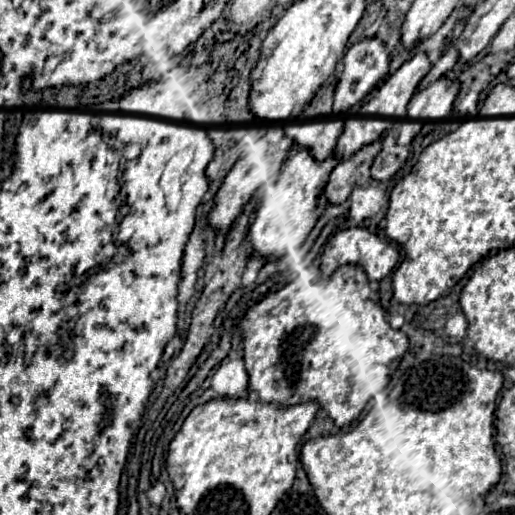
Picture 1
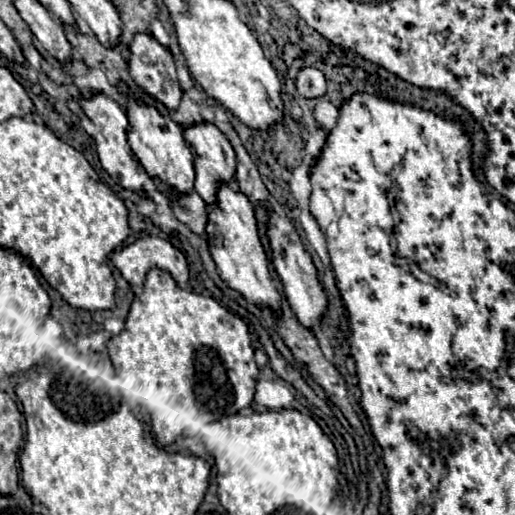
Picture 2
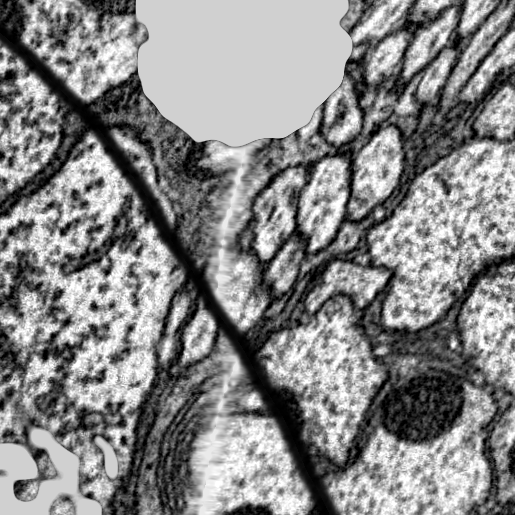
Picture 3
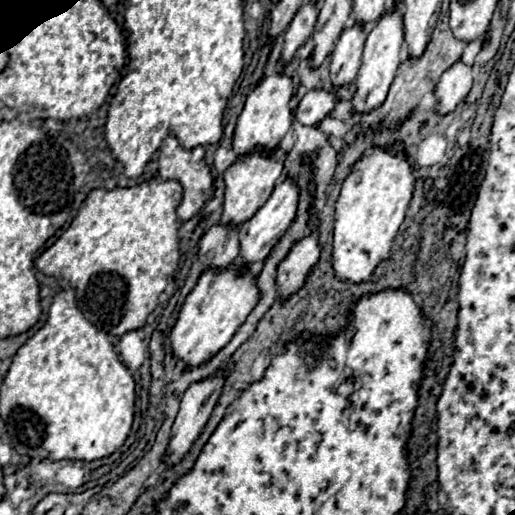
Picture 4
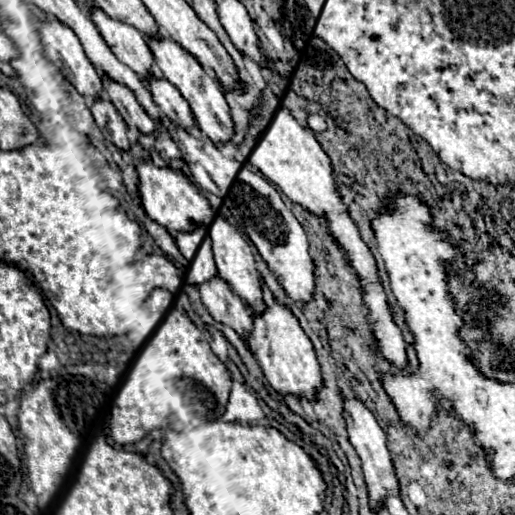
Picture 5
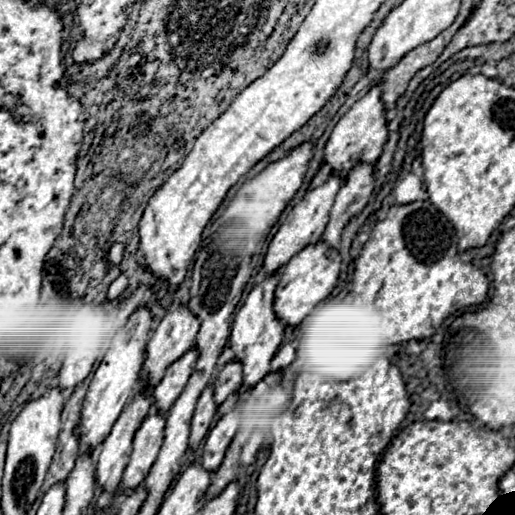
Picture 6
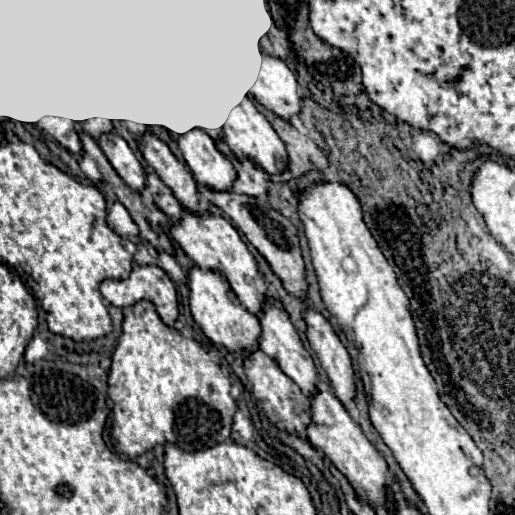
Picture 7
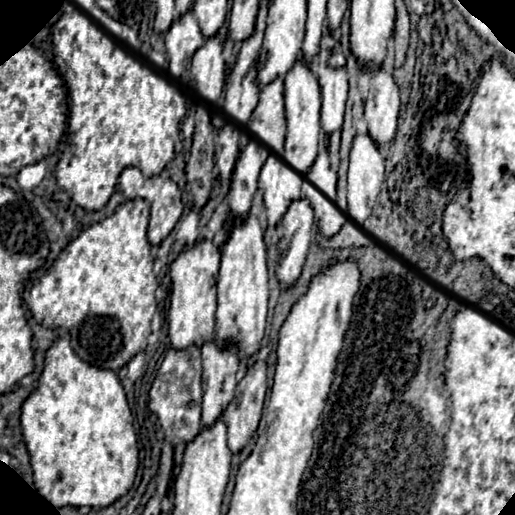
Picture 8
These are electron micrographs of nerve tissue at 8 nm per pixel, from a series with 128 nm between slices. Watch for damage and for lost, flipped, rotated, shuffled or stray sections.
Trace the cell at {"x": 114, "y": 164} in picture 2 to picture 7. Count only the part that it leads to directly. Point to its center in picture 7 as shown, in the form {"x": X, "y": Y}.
{"x": 214, "y": 244}

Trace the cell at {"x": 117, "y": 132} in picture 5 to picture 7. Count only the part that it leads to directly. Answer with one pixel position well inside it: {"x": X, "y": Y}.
{"x": 117, "y": 150}

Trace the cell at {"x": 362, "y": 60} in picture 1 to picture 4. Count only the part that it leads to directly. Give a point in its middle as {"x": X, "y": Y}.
{"x": 317, "y": 104}

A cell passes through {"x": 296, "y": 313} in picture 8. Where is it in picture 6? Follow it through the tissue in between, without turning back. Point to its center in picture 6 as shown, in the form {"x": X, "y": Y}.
{"x": 266, "y": 111}

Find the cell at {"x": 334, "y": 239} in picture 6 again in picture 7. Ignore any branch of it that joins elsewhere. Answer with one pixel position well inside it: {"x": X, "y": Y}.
{"x": 287, "y": 406}

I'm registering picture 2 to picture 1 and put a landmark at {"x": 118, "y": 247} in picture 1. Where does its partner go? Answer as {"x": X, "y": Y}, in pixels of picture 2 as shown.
{"x": 389, "y": 258}

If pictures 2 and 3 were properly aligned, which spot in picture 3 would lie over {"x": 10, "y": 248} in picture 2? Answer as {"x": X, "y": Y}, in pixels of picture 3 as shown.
{"x": 492, "y": 262}

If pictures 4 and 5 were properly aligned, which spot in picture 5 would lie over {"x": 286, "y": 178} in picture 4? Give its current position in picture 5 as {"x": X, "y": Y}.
{"x": 210, "y": 189}

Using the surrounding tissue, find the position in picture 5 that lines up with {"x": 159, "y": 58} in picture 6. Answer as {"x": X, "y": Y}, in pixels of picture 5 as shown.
{"x": 472, "y": 253}

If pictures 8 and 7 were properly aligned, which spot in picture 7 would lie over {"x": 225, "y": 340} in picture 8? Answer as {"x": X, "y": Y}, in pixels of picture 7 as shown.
{"x": 287, "y": 350}

